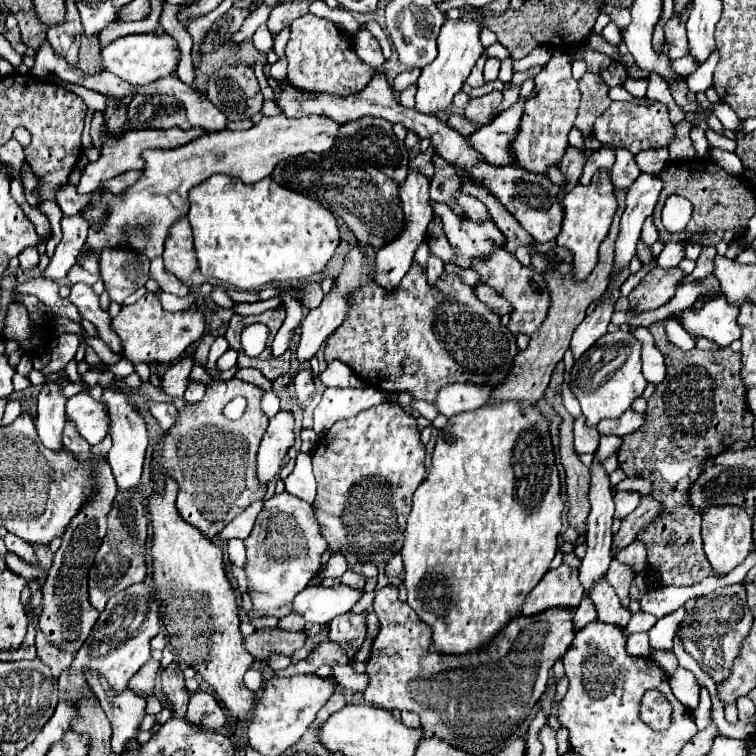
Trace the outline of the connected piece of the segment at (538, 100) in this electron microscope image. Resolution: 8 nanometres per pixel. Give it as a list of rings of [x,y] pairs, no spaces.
[[[554,51],[552,59],[544,65],[542,73],[536,75],[538,95],[526,99],[524,115],[520,119],[520,131],[512,141],[512,155],[516,155],[516,165],[526,171],[546,175],[550,167],[558,165],[566,147],[568,147],[568,131],[574,127],[576,111],[580,105],[578,83],[570,73],[570,57],[562,51]]]

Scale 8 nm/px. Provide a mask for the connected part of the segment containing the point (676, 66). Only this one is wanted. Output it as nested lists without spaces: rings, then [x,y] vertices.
[[[688,55],[688,57],[682,57],[682,59],[676,59],[676,61],[672,61],[670,63],[670,67],[674,69],[674,71],[678,71],[678,75],[684,75],[684,77],[688,77],[692,71],[696,71],[698,67],[694,67],[694,59]]]

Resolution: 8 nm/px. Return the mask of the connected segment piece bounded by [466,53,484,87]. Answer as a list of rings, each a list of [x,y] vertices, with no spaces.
[[[482,53],[482,57],[478,59],[478,63],[474,65],[474,69],[472,69],[472,73],[470,73],[468,81],[466,81],[470,87],[480,87],[480,85],[484,85],[484,79],[482,79],[482,67],[484,67],[484,53]]]

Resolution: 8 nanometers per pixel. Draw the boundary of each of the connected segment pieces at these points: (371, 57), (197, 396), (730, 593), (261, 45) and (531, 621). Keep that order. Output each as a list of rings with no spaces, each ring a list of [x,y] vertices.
[[[366,29],[358,31],[354,49],[356,49],[358,57],[360,57],[364,63],[372,65],[372,67],[380,67],[380,65],[386,61],[384,55],[382,55],[382,49],[380,49],[380,43],[378,43],[378,41],[374,39],[374,35],[372,35],[370,31],[366,31]]]
[[[192,380],[184,393],[184,399],[191,403],[199,402],[203,399],[206,391],[206,385],[199,380]]]
[[[728,585],[716,589],[714,593],[696,599],[696,607],[690,615],[686,615],[676,631],[676,637],[682,639],[686,653],[690,653],[696,663],[716,681],[722,683],[730,675],[732,661],[736,659],[742,641],[746,639],[752,627],[752,613],[746,605],[744,585]]]
[[[264,23],[264,25],[260,25],[260,27],[258,27],[258,31],[254,33],[254,45],[256,45],[256,49],[258,49],[258,51],[262,51],[262,53],[266,55],[266,51],[268,51],[268,49],[272,49],[272,43],[274,43],[274,39],[272,39],[272,33],[268,31],[266,23]]]
[[[394,585],[376,591],[374,611],[380,621],[380,633],[366,663],[370,683],[362,693],[364,701],[388,711],[414,711],[420,715],[426,733],[472,755],[502,751],[544,693],[554,661],[570,647],[574,611],[548,609],[532,617],[518,615],[472,659],[470,653],[444,655],[430,651],[432,627],[420,621],[408,603],[398,601],[396,595],[398,589]]]

